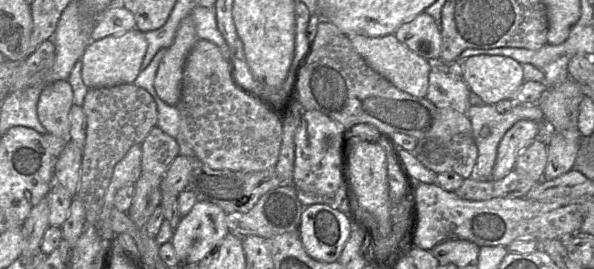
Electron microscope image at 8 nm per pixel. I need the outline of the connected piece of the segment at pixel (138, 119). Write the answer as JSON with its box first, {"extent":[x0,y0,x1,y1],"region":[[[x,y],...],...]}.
{"extent":[75,83,158,225],"region":[[[134,83],[89,89],[82,108],[87,128],[80,183],[75,197],[85,208],[87,224],[96,225],[115,165],[133,145],[142,144],[151,129],[157,126],[158,111],[149,92]]]}

